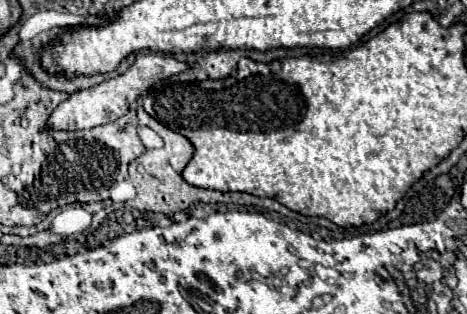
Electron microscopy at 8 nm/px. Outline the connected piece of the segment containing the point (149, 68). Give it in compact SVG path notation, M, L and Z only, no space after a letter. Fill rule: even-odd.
M136 55L134 63L130 65L130 69L114 79L102 81L100 85L94 85L90 89L84 91L76 91L72 93L70 99L66 99L64 103L60 103L54 113L50 115L50 129L64 129L64 131L74 131L74 129L90 129L96 125L104 125L104 123L112 123L118 117L122 117L128 111L128 105L132 101L136 101L142 93L146 93L156 81L168 79L172 75L178 75L182 71L186 71L190 65L186 61L178 61L176 57L170 55Z

